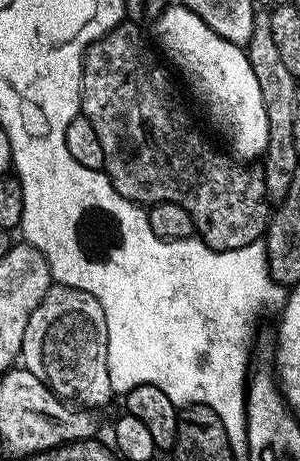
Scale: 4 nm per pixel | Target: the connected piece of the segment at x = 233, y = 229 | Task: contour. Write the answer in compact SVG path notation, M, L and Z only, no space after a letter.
M121 21L109 34L103 34L84 51L80 108L83 117L94 124L94 132L98 132L98 141L102 143L104 173L116 191L131 202L182 204L182 208L186 208L194 220L196 234L212 250L237 250L246 248L246 244L261 241L270 221L270 199L264 190L263 173L256 168L235 170L227 153L219 154L200 138L176 138L180 130L180 114L176 111L175 100L168 98L168 74L164 70L152 70L148 74L148 61L152 54L144 47L140 30L141 27L135 22Z

